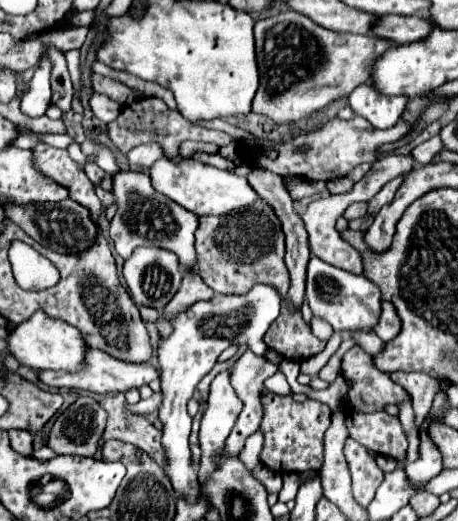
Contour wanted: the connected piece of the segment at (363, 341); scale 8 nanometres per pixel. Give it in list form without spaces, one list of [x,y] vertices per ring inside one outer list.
[[[370,332],[370,334],[362,334],[362,336],[354,336],[354,334],[352,334],[352,338],[354,338],[354,340],[358,342],[358,346],[364,348],[364,352],[368,352],[370,356],[380,354],[380,352],[384,350],[384,346],[386,346],[374,332]]]

